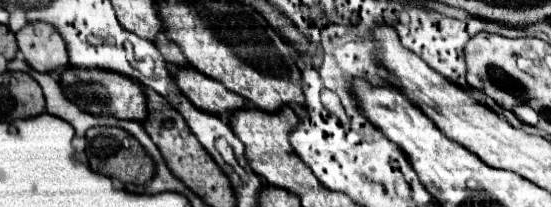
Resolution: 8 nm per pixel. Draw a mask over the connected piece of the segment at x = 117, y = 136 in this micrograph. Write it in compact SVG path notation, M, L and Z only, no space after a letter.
M96 126L86 132L86 156L94 172L104 176L114 176L124 184L146 184L154 176L154 162L140 146L140 142L122 128L114 126Z

